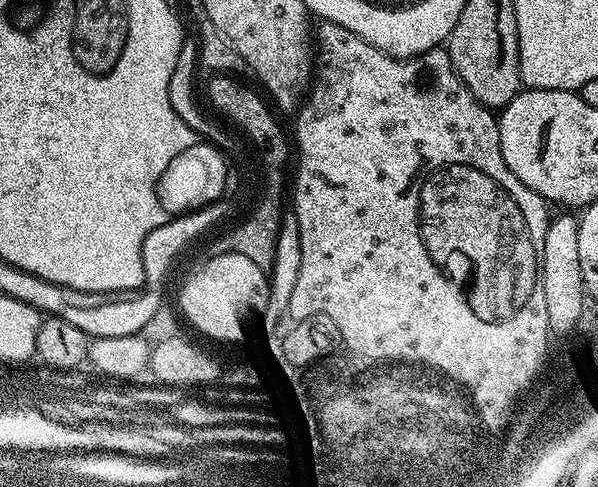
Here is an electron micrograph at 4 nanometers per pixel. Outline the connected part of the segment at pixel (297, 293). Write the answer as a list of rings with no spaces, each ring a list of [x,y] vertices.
[[[320,21],[314,29],[314,49],[312,84],[295,114],[294,149],[300,152],[300,166],[296,169],[296,190],[292,193],[290,209],[298,219],[302,259],[287,316],[297,322],[315,313],[325,313],[338,323],[341,342],[356,353],[365,353],[376,361],[386,361],[382,363],[394,363],[399,354],[405,353],[451,367],[453,372],[466,375],[466,379],[472,381],[474,375],[478,375],[478,361],[492,355],[492,345],[484,345],[486,341],[482,339],[478,341],[476,325],[482,319],[496,319],[496,315],[512,311],[494,305],[494,279],[528,279],[532,285],[536,249],[542,249],[542,243],[546,243],[549,206],[543,197],[530,191],[530,187],[526,187],[510,167],[506,167],[506,159],[502,159],[497,114],[487,109],[474,97],[466,83],[462,83],[447,48],[437,47],[417,57],[391,57],[366,43],[366,39],[354,35],[354,31],[346,31],[346,27],[338,27],[338,23],[333,21]]]

